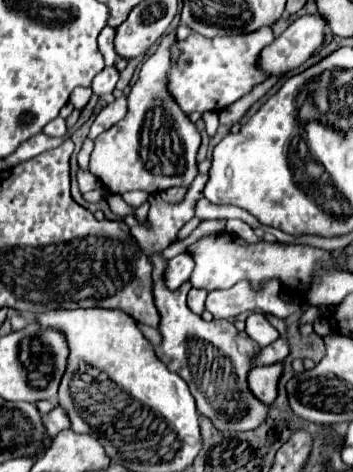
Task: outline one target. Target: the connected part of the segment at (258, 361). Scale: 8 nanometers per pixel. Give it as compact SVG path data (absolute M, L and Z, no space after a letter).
M277 338L273 344L259 350L259 354L251 360L251 366L269 366L281 362L289 354L289 346L285 338Z

